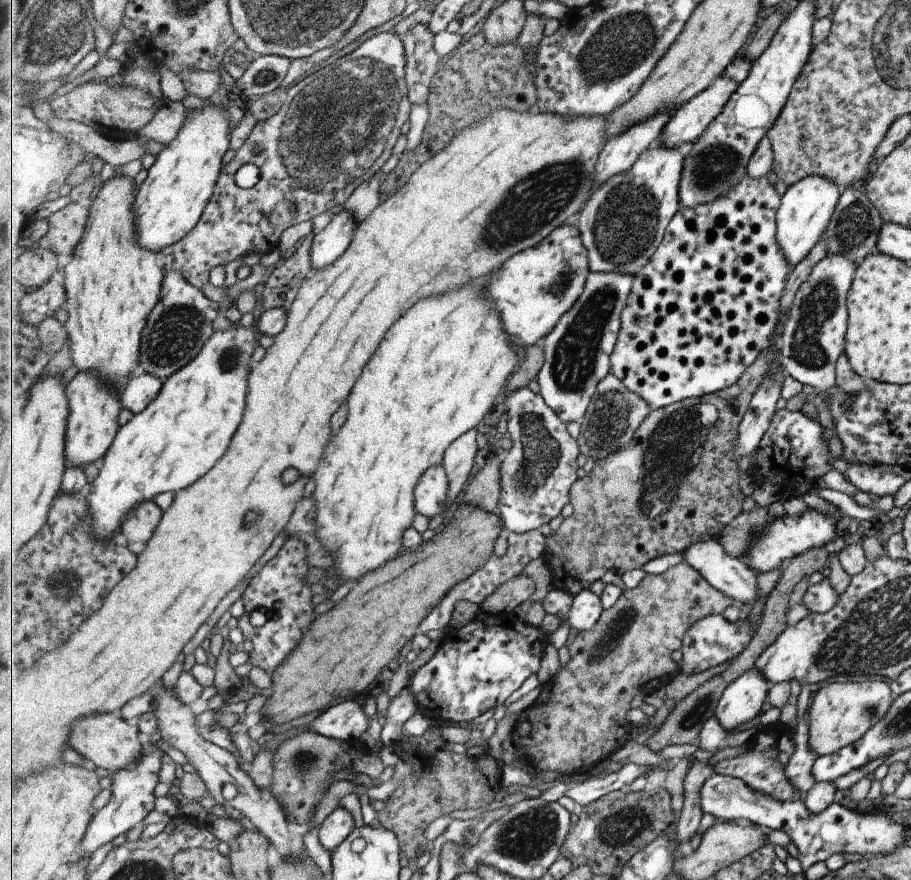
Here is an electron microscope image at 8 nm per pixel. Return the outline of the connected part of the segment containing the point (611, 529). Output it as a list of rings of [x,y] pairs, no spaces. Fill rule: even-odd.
[[[783,322],[781,326],[777,326],[777,334],[773,336],[773,342],[769,342],[769,346],[759,354],[759,358],[745,370],[745,374],[739,378],[739,382],[736,385],[730,386],[728,389],[723,389],[720,393],[711,393],[701,398],[686,398],[684,401],[663,407],[660,409],[653,409],[653,414],[647,416],[643,421],[643,424],[637,429],[635,438],[626,446],[621,447],[619,450],[610,454],[603,460],[596,460],[593,469],[590,473],[587,473],[584,477],[578,478],[571,489],[571,505],[574,508],[574,513],[564,520],[564,523],[555,532],[552,532],[547,538],[547,546],[544,551],[544,555],[547,556],[547,565],[551,568],[552,583],[556,589],[562,589],[564,592],[573,596],[580,594],[583,590],[590,589],[590,587],[601,580],[609,570],[623,574],[633,569],[643,569],[646,566],[659,558],[659,556],[665,555],[677,555],[685,552],[688,548],[691,548],[693,544],[697,542],[705,542],[707,540],[713,540],[720,537],[723,530],[736,518],[739,517],[743,511],[743,504],[745,504],[745,496],[739,488],[739,478],[741,474],[739,471],[739,460],[741,457],[735,453],[734,458],[732,454],[732,446],[739,440],[740,424],[743,417],[749,410],[752,398],[756,393],[756,390],[764,380],[764,377],[768,374],[770,366],[777,363],[780,357],[779,354],[779,341],[781,332],[783,331]],[[639,504],[645,504],[645,516],[643,512],[639,510]]]

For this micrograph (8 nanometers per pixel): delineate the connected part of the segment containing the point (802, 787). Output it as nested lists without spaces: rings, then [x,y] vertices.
[[[802,683],[796,702],[796,725],[793,733],[795,748],[793,748],[792,757],[788,760],[788,765],[785,766],[785,774],[788,775],[789,782],[793,782],[793,786],[797,788],[797,794],[801,794],[801,799],[804,798],[807,790],[816,784],[815,776],[811,774],[811,768],[813,768],[813,762],[817,756],[807,746],[809,734],[807,734],[807,722],[803,718],[809,694],[809,685]]]

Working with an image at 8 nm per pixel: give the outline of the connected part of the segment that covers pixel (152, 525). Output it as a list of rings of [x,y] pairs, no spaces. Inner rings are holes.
[[[145,502],[127,518],[127,522],[123,524],[123,534],[129,538],[131,544],[149,542],[161,518],[163,518],[163,510],[155,502]]]

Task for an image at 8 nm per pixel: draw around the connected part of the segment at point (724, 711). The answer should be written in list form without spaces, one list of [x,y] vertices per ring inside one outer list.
[[[753,668],[749,672],[745,672],[743,676],[737,678],[724,692],[721,701],[719,702],[716,716],[717,720],[721,722],[721,726],[727,730],[727,732],[737,731],[737,728],[753,722],[753,719],[758,715],[761,715],[761,706],[767,702],[767,696],[769,695],[769,688],[771,684],[769,680],[765,680],[765,676]]]

